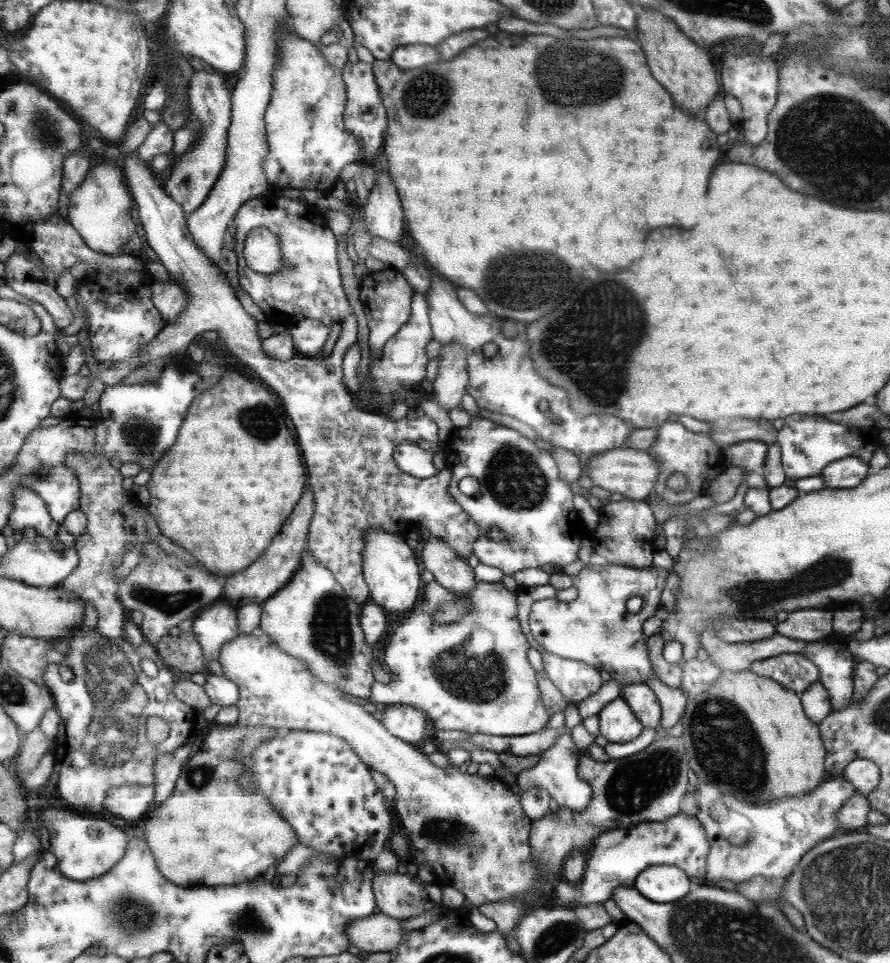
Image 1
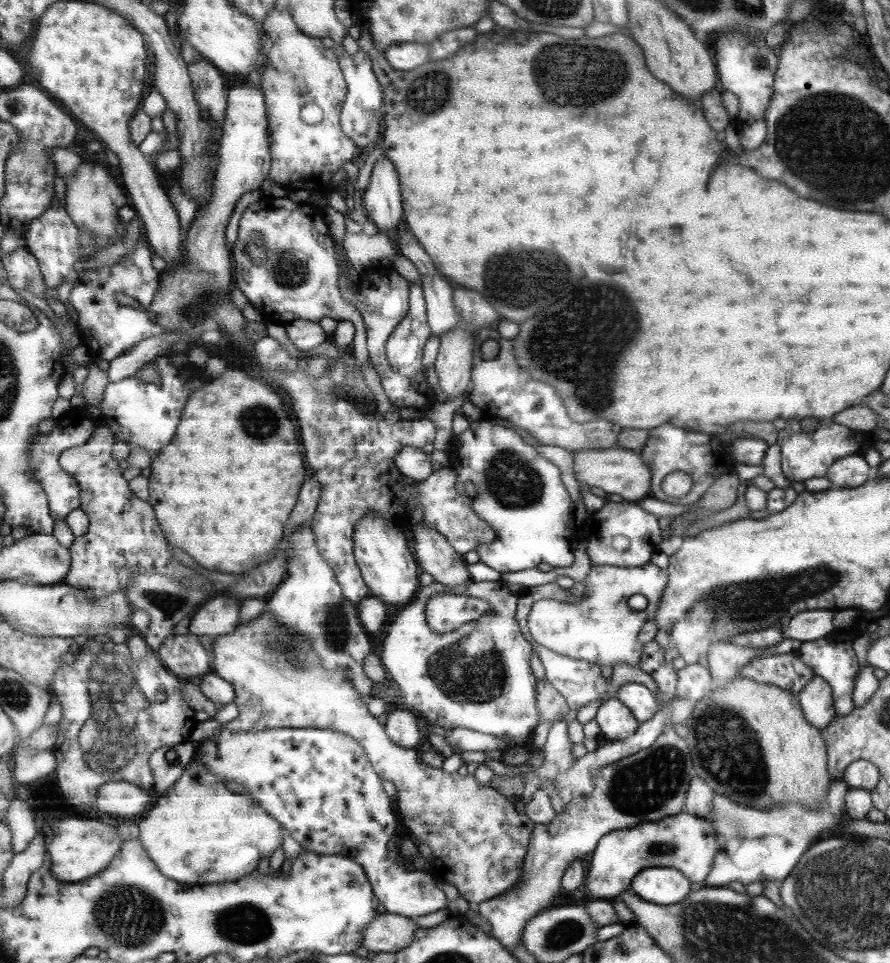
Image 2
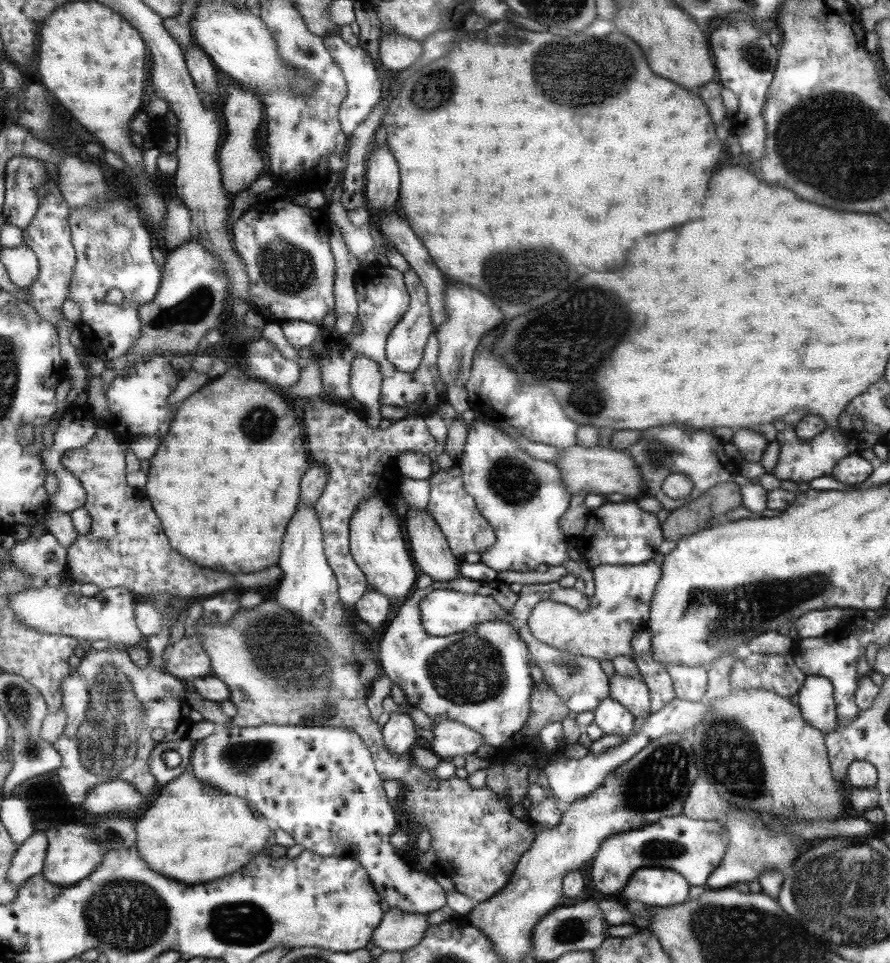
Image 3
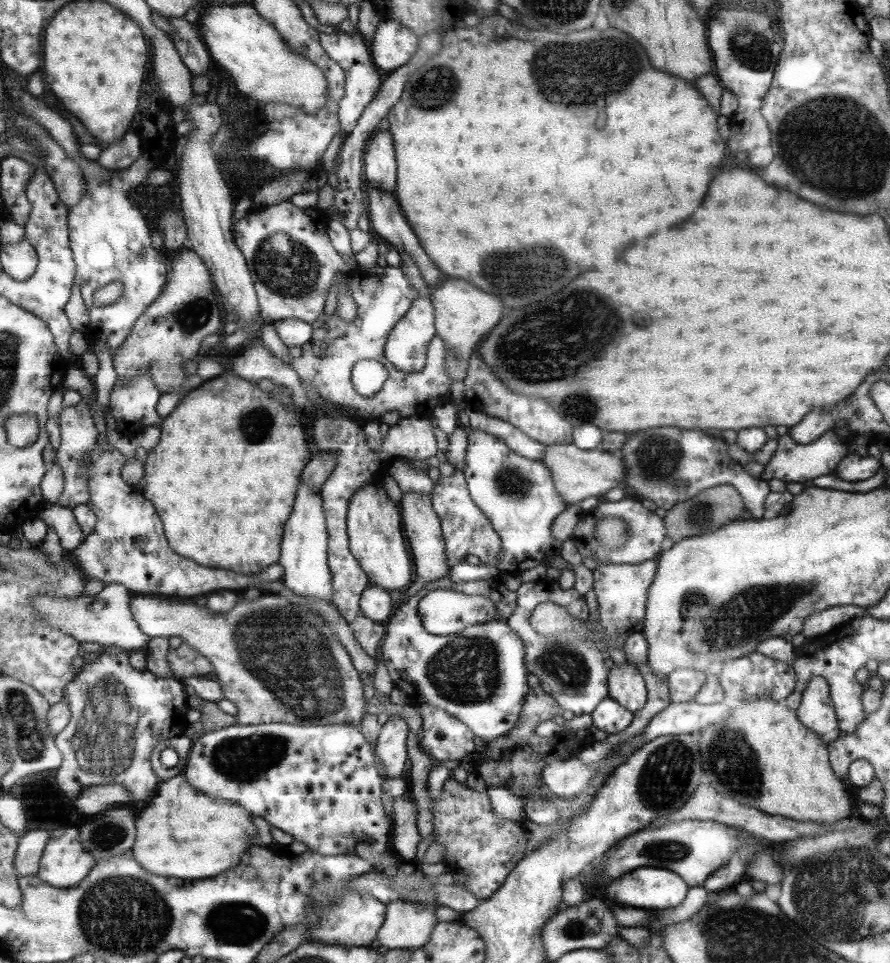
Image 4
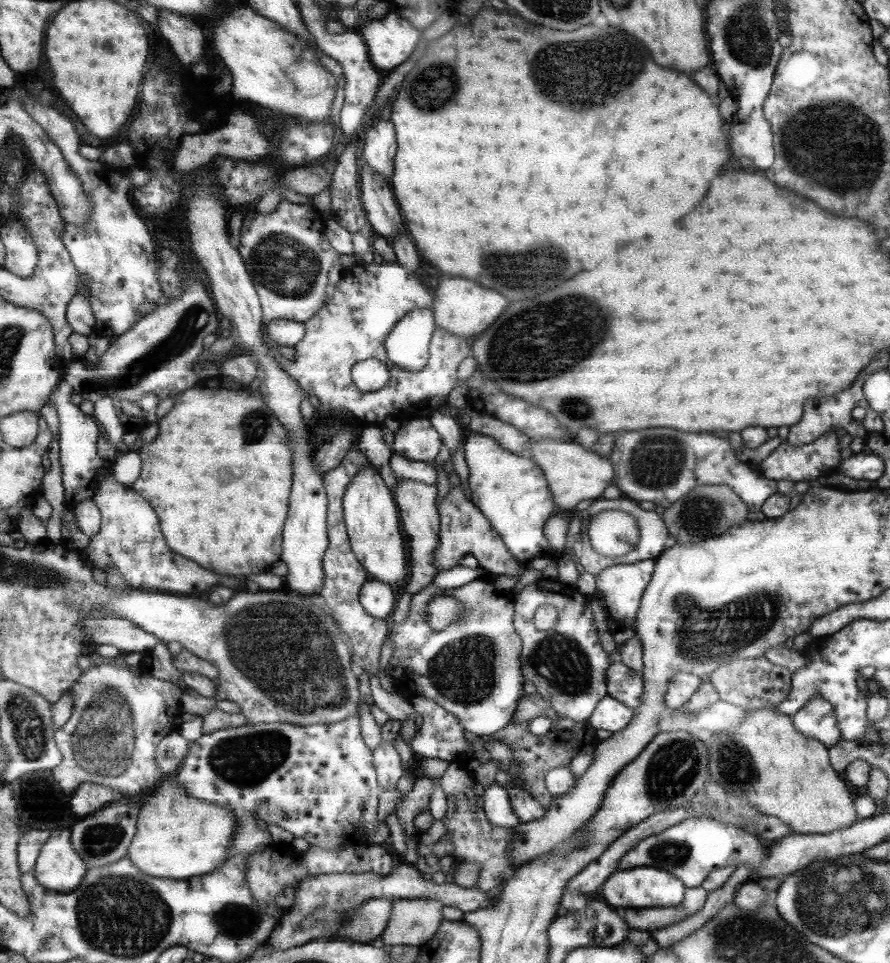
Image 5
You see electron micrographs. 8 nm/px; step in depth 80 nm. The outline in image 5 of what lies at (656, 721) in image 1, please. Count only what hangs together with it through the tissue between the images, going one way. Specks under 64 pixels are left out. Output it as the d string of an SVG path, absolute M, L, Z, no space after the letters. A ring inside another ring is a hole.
M621 662L611 663L606 670L606 696L635 710L642 703L642 677Z

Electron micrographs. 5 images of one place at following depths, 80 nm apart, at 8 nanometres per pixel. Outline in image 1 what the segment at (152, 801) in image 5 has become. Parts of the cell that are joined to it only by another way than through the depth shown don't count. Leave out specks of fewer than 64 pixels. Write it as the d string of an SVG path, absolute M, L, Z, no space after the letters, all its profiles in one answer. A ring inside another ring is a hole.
M197 748L195 753L187 758L187 761L183 763L181 767L181 773L179 773L178 780L174 784L174 789L167 797L165 802L162 802L158 807L154 807L147 814L147 826L145 826L145 836L147 836L147 845L151 844L150 848L155 852L155 858L157 864L159 864L159 870L163 873L163 876L167 877L168 881L173 884L181 886L199 886L204 885L221 886L221 885L234 885L245 881L250 881L255 877L262 875L262 871L265 871L268 866L278 862L286 855L287 850L293 846L293 844L299 844L297 841L297 835L294 833L294 829L287 824L287 821L283 820L278 812L275 812L272 806L267 802L264 796L261 796L254 786L249 789L241 789L235 785L237 776L243 773L243 766L239 762L234 762L227 758L221 758L218 755L214 755L209 752L201 752Z

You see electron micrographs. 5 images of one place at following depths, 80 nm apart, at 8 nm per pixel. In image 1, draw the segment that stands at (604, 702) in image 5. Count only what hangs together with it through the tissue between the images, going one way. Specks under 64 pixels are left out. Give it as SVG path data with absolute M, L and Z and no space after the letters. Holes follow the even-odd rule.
M619 696L611 700L596 716L598 736L605 738L607 743L631 742L642 733L643 725Z

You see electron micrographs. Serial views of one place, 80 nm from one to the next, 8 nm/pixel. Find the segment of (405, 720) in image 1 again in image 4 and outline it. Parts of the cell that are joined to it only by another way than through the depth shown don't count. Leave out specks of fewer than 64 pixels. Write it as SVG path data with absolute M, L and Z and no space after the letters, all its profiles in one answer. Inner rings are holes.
M397 715L388 716L375 743L375 759L383 769L384 779L401 778L405 770L405 721Z

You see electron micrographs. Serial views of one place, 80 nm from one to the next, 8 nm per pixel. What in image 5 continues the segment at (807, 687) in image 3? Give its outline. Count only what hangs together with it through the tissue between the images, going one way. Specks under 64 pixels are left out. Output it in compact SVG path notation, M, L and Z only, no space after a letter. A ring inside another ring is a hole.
M821 697L807 701L803 708L791 716L791 721L794 721L795 730L809 739L819 741L828 749L838 744L842 738L834 709Z

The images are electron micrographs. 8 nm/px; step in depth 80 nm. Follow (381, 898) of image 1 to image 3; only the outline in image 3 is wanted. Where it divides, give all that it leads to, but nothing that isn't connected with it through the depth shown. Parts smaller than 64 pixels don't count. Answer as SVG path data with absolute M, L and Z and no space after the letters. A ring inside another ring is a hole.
M263 724L263 726L255 726L255 728L237 728L237 726L233 726L233 728L217 728L213 734L207 736L207 738L201 738L201 740L198 741L195 740L193 744L192 755L190 756L191 770L189 772L191 772L191 775L193 775L195 779L199 780L201 784L206 784L221 793L245 799L247 806L249 806L255 814L261 814L262 817L273 826L289 834L295 844L303 847L303 849L318 853L319 856L351 857L359 861L359 864L362 864L363 868L368 872L369 881L372 884L374 892L377 893L379 898L385 900L387 906L395 907L405 912L414 912L424 915L445 906L445 893L443 889L439 887L435 879L433 879L432 872L410 869L405 865L402 856L397 856L397 854L393 852L393 848L391 848L391 844L389 844L389 836L392 836L391 832L396 829L397 820L395 820L393 808L391 808L391 806L387 804L387 800L385 800L385 792L383 792L383 788L381 788L382 778L378 776L377 770L373 770L373 756L370 749L366 747L366 744L363 744L362 738L359 737L358 734L355 734L355 732L343 728L295 726L291 724Z

